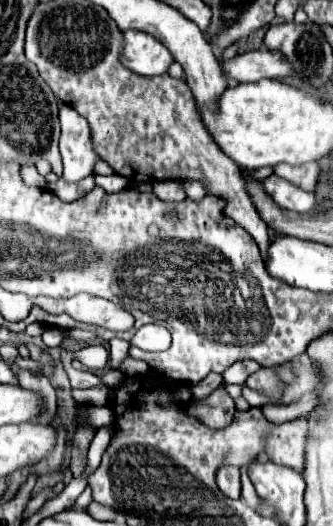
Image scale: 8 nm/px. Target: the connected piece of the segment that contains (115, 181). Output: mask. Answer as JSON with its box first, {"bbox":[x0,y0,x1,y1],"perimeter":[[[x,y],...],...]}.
{"bbox":[94,174,128,192],"perimeter":[[[112,174],[112,176],[94,176],[96,184],[102,186],[106,192],[120,192],[124,186],[128,186],[128,180],[124,180],[124,176]]]}

